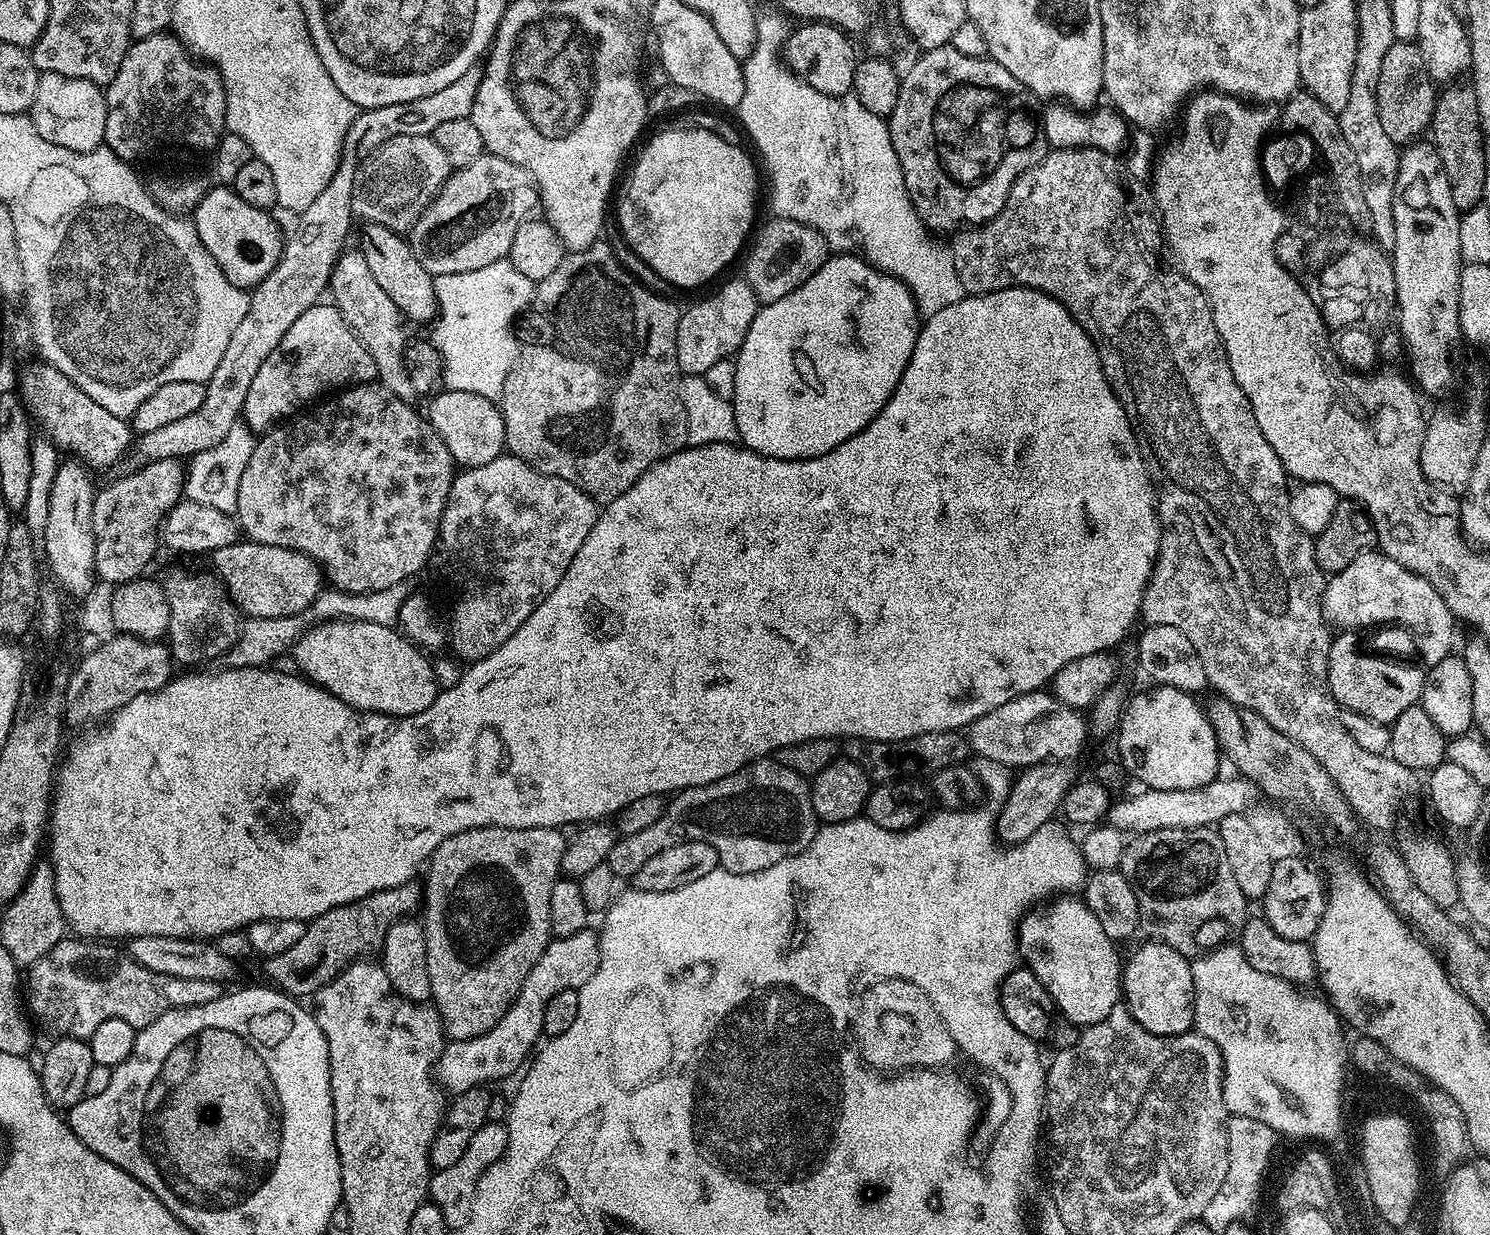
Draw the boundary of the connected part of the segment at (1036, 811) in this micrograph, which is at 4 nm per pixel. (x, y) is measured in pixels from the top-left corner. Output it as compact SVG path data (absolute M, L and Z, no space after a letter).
M1045 762L1032 764L1013 779L1012 790L999 805L996 817L996 834L1005 845L1021 844L1034 835L1042 825L1049 823L1052 816L1061 811L1066 794L1072 788L1074 777L1067 763Z

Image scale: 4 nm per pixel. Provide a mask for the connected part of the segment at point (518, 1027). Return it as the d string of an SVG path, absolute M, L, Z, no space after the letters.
M587 927L578 934L555 937L546 946L542 958L534 962L534 970L530 970L522 990L516 995L516 1001L508 1007L508 1013L489 1032L469 1040L445 1043L434 1069L435 1079L445 1093L459 1094L471 1088L488 1086L491 1085L491 1080L505 1080L510 1074L514 1074L514 1070L525 1067L541 1039L544 1015L550 998L554 998L554 994L562 990L578 990L586 982L590 982L590 978L594 978L594 970L598 970L600 938L592 931L591 927Z

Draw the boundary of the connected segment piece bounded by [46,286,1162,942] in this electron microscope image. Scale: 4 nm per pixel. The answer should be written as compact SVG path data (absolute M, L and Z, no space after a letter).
M1017 286L987 292L981 296L965 295L963 300L954 302L954 306L944 306L936 312L934 318L925 319L921 323L910 362L884 409L862 431L854 434L854 438L842 442L834 450L806 461L775 460L769 456L759 456L757 452L736 444L685 446L666 459L651 464L630 490L623 492L615 502L607 505L606 510L597 515L594 530L586 534L582 550L574 554L574 562L570 562L562 582L558 582L552 593L536 607L535 616L529 618L519 632L515 632L511 640L507 640L496 653L473 663L472 672L462 673L456 688L450 689L448 696L444 690L437 691L434 702L414 716L387 716L381 712L363 712L351 708L311 680L298 674L288 680L286 673L271 672L272 668L268 666L220 671L192 670L189 671L192 672L189 676L177 675L158 691L143 692L135 700L123 704L117 712L111 713L107 723L100 726L105 728L98 729L93 736L84 736L73 742L72 749L69 750L68 757L67 752L63 757L58 768L59 775L54 780L46 836L47 839L48 836L52 839L52 852L56 855L52 864L54 886L56 897L62 906L64 923L71 931L72 928L76 931L73 933L77 937L116 942L119 936L177 936L180 940L215 938L227 932L247 929L255 920L266 918L309 922L343 904L353 904L375 892L409 883L413 879L412 875L419 868L421 871L425 867L432 852L438 850L438 846L442 846L446 838L471 828L559 828L566 822L583 825L593 820L612 818L620 809L628 808L630 802L638 802L638 798L646 798L650 794L675 794L683 788L709 784L742 770L747 764L771 757L782 746L823 736L853 740L905 740L927 732L967 729L968 725L982 718L982 714L990 714L990 710L998 710L998 706L1005 702L1022 694L1039 692L1051 685L1054 674L1058 674L1058 670L1062 670L1066 662L1086 658L1086 654L1115 649L1115 644L1122 643L1131 634L1136 619L1141 619L1144 591L1152 581L1152 569L1156 566L1156 555L1160 552L1161 535L1158 492L1152 475L1148 473L1148 467L1140 456L1132 422L1116 397L1116 391L1108 385L1100 356L1084 327L1068 313L1062 302L1039 292L1037 288Z

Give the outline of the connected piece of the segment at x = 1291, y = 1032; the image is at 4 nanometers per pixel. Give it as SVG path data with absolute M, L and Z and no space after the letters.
M1229 942L1213 948L1202 956L1191 961L1194 974L1194 1018L1192 1023L1195 1031L1206 1037L1214 1046L1218 1046L1220 1057L1224 1060L1224 1104L1233 1116L1257 1118L1272 1123L1272 1127L1279 1127L1284 1132L1293 1133L1333 1133L1337 1121L1337 1098L1339 1085L1332 1079L1338 1065L1341 1063L1341 1043L1339 1043L1336 1020L1328 1015L1320 1004L1311 1005L1300 999L1301 989L1297 985L1286 982L1282 978L1274 978L1270 974L1262 974L1262 970L1254 970L1250 962L1246 962L1246 954L1242 954L1239 943Z

